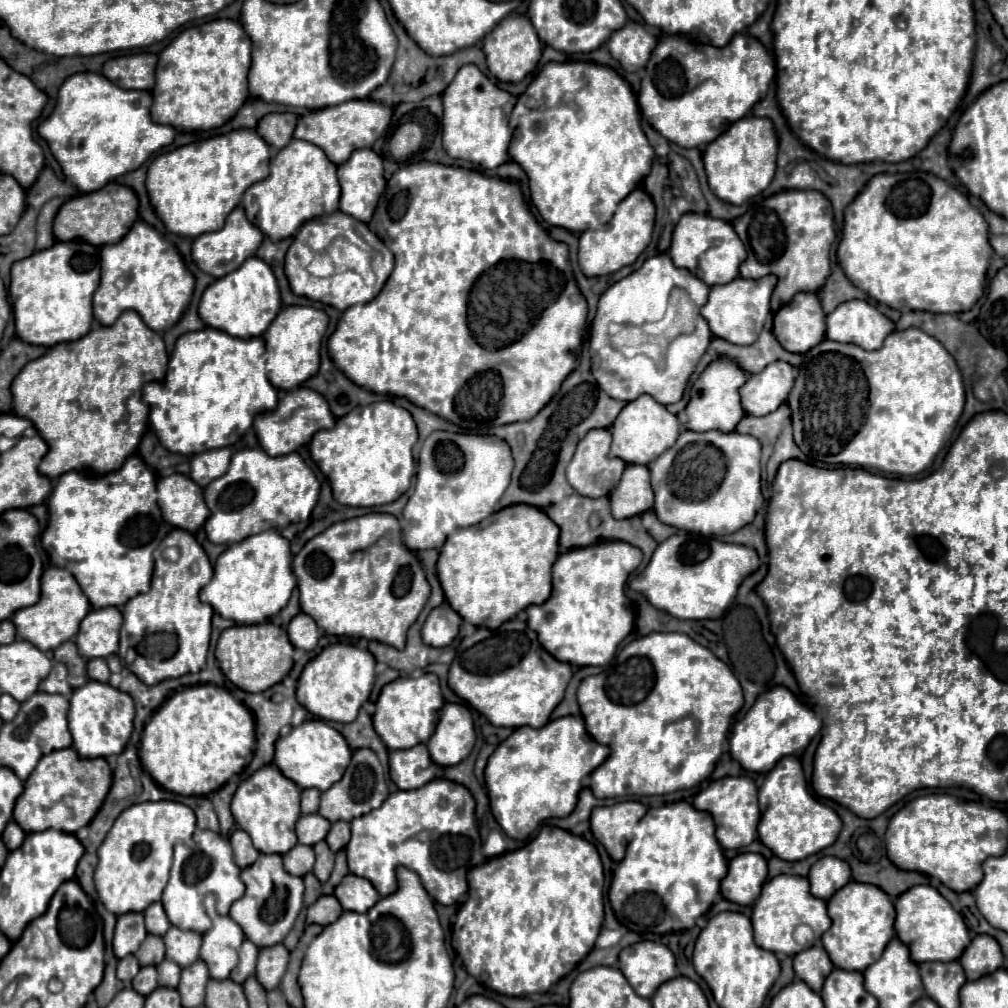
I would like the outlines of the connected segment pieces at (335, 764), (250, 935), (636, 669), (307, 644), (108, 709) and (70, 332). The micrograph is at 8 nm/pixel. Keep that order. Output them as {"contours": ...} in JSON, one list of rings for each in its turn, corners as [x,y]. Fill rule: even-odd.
{"contours":[[[[320,719],[304,721],[298,727],[292,727],[292,731],[286,737],[280,737],[276,741],[276,753],[274,753],[274,765],[290,777],[300,789],[318,789],[326,791],[330,785],[338,783],[342,779],[342,773],[346,771],[352,757],[352,749],[346,745],[346,739],[326,725]]],[[[260,855],[254,865],[242,869],[242,881],[246,885],[246,893],[242,899],[234,901],[230,917],[242,927],[244,937],[254,941],[254,945],[270,947],[282,943],[302,909],[302,879],[284,871],[280,855]]],[[[650,633],[646,637],[638,637],[632,643],[628,643],[614,657],[614,661],[610,663],[610,667],[606,671],[586,677],[578,687],[578,703],[580,703],[582,717],[586,721],[588,733],[598,743],[610,747],[608,759],[598,769],[594,769],[594,773],[590,775],[590,789],[598,799],[612,799],[612,797],[626,797],[626,795],[666,795],[666,793],[674,793],[678,789],[692,789],[700,781],[708,779],[710,773],[714,771],[716,761],[722,755],[722,743],[732,725],[732,717],[744,705],[744,697],[742,697],[742,687],[740,687],[738,679],[734,677],[734,673],[730,671],[730,667],[724,661],[718,661],[718,657],[714,657],[714,653],[710,653],[710,649],[698,645],[696,641],[690,641],[690,637],[686,637],[682,633]]],[[[298,613],[298,615],[290,621],[290,625],[288,625],[288,637],[290,637],[290,643],[292,643],[296,649],[312,651],[312,649],[316,649],[316,645],[318,645],[320,629],[318,629],[318,625],[314,623],[312,617],[308,617],[306,613]]],[[[88,681],[72,691],[68,727],[74,739],[74,749],[80,757],[110,757],[120,755],[130,739],[134,721],[134,701],[128,693],[114,689],[108,683]]],[[[58,241],[50,249],[36,251],[30,257],[12,265],[10,297],[16,319],[16,333],[30,345],[54,347],[64,341],[76,341],[90,331],[92,325],[92,295],[100,277],[100,249],[86,241]]]]}

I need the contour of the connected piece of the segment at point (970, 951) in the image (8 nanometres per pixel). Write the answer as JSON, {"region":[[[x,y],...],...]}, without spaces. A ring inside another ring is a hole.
{"region":[[[976,935],[962,953],[960,961],[968,981],[976,981],[978,977],[984,977],[986,973],[994,973],[994,969],[1002,967],[1002,951],[998,941],[994,941],[994,937]]]}

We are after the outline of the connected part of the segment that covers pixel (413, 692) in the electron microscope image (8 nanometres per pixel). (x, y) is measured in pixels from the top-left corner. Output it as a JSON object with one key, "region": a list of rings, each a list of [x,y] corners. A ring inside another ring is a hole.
{"region":[[[424,673],[418,679],[398,677],[382,689],[376,701],[376,713],[372,717],[374,729],[388,749],[410,749],[410,745],[430,739],[430,733],[434,733],[434,725],[438,723],[438,709],[442,709],[442,705],[444,697],[434,673]]]}

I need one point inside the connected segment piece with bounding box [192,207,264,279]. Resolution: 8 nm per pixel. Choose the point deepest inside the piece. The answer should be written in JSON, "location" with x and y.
{"location":[219,253]}

